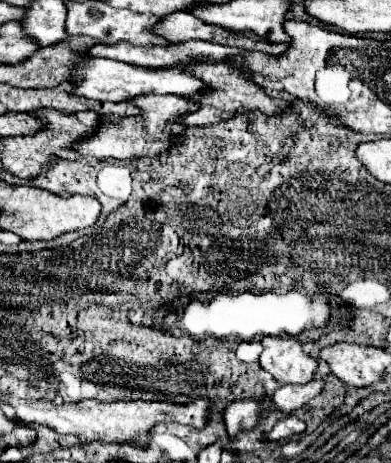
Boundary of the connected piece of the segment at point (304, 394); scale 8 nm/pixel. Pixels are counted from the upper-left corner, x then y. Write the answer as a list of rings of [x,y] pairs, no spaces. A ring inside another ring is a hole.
[[[316,374],[316,378],[310,380],[308,384],[302,384],[302,386],[286,384],[286,386],[280,386],[274,392],[270,404],[272,404],[272,408],[278,408],[278,410],[290,414],[292,410],[302,408],[308,400],[316,398],[322,390],[324,390],[324,380]]]

